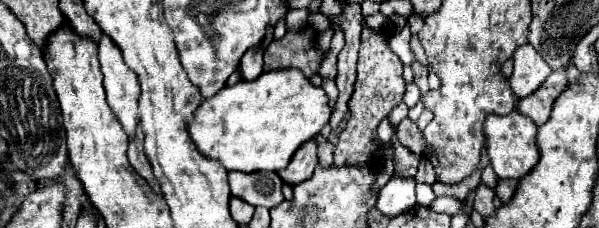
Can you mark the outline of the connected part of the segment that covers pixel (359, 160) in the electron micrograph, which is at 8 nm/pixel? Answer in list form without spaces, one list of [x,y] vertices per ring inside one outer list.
[[[372,28],[362,30],[362,44],[358,54],[358,78],[354,86],[354,94],[348,102],[350,118],[340,132],[336,150],[334,150],[334,166],[366,166],[366,168],[380,168],[382,166],[382,142],[376,134],[378,124],[388,116],[388,112],[404,98],[404,78],[402,78],[402,62],[398,56],[388,48],[386,42],[388,32],[376,32]]]

